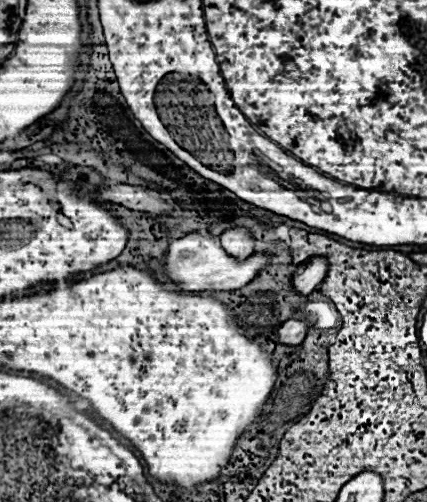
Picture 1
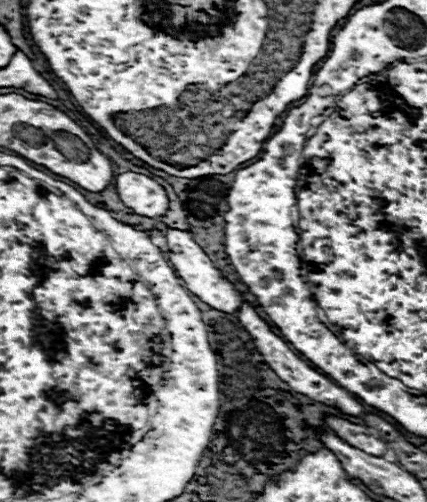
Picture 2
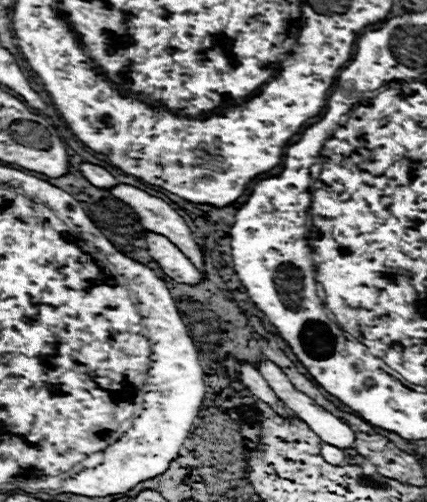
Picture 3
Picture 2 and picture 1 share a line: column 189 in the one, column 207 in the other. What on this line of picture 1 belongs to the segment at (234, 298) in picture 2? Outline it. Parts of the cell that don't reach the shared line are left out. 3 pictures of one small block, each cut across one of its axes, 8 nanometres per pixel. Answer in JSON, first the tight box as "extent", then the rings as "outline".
{"extent":[164,232,270,292],"outline":[[[190,232],[178,240],[174,240],[164,258],[166,274],[170,280],[184,292],[204,292],[204,290],[236,290],[246,286],[264,266],[270,264],[270,252],[254,252],[246,260],[236,260],[226,254],[220,242],[208,232]]]}

